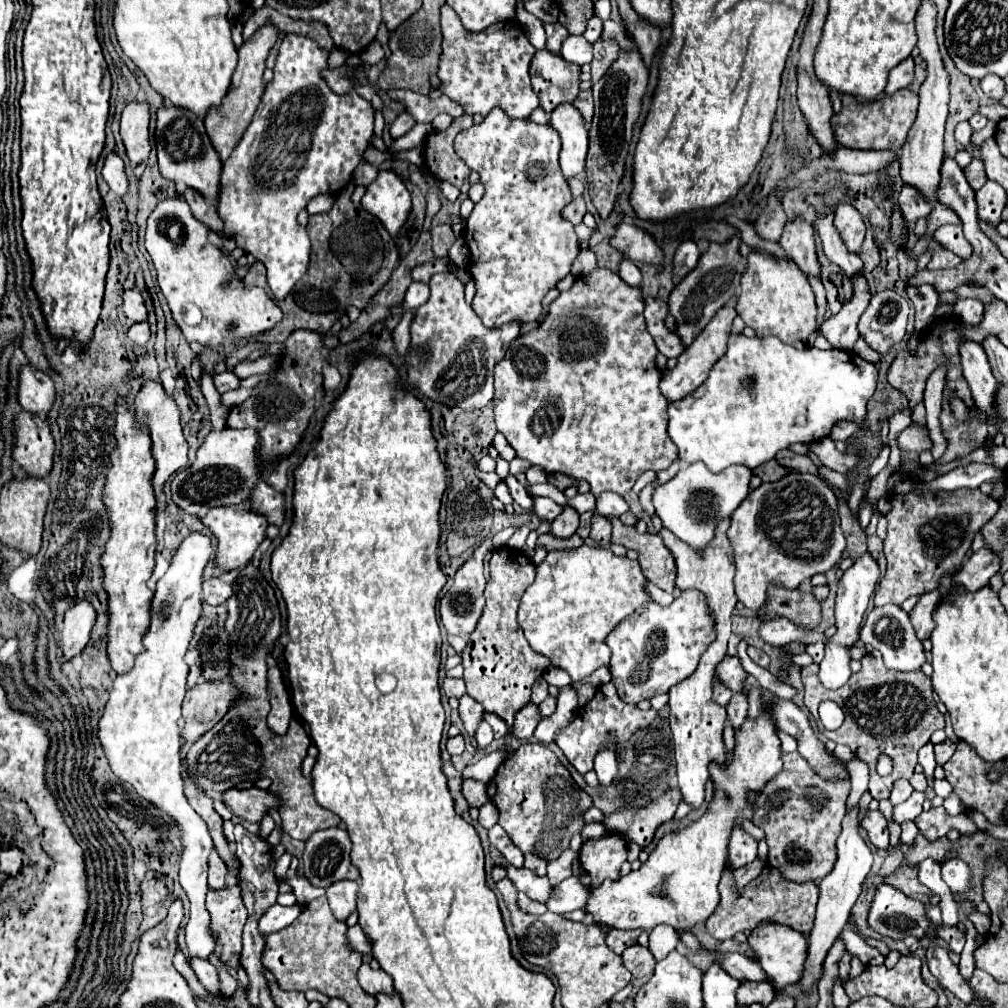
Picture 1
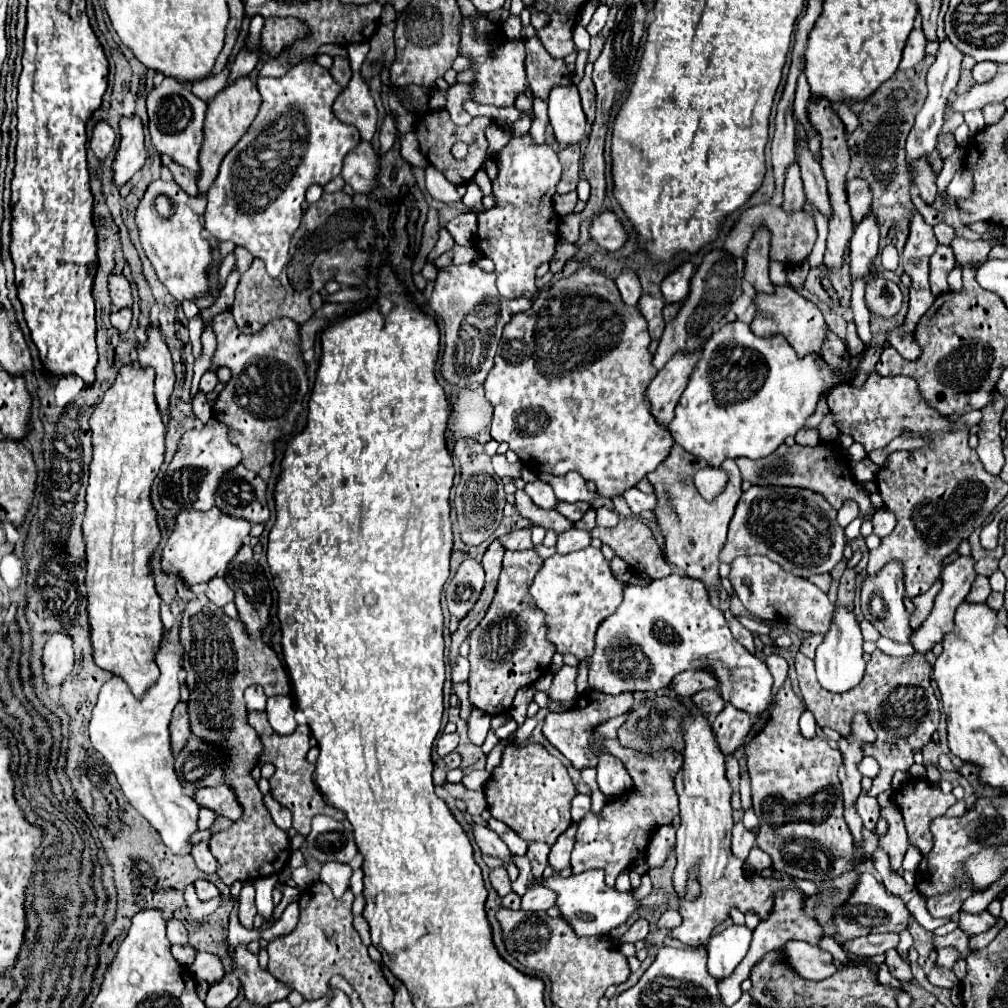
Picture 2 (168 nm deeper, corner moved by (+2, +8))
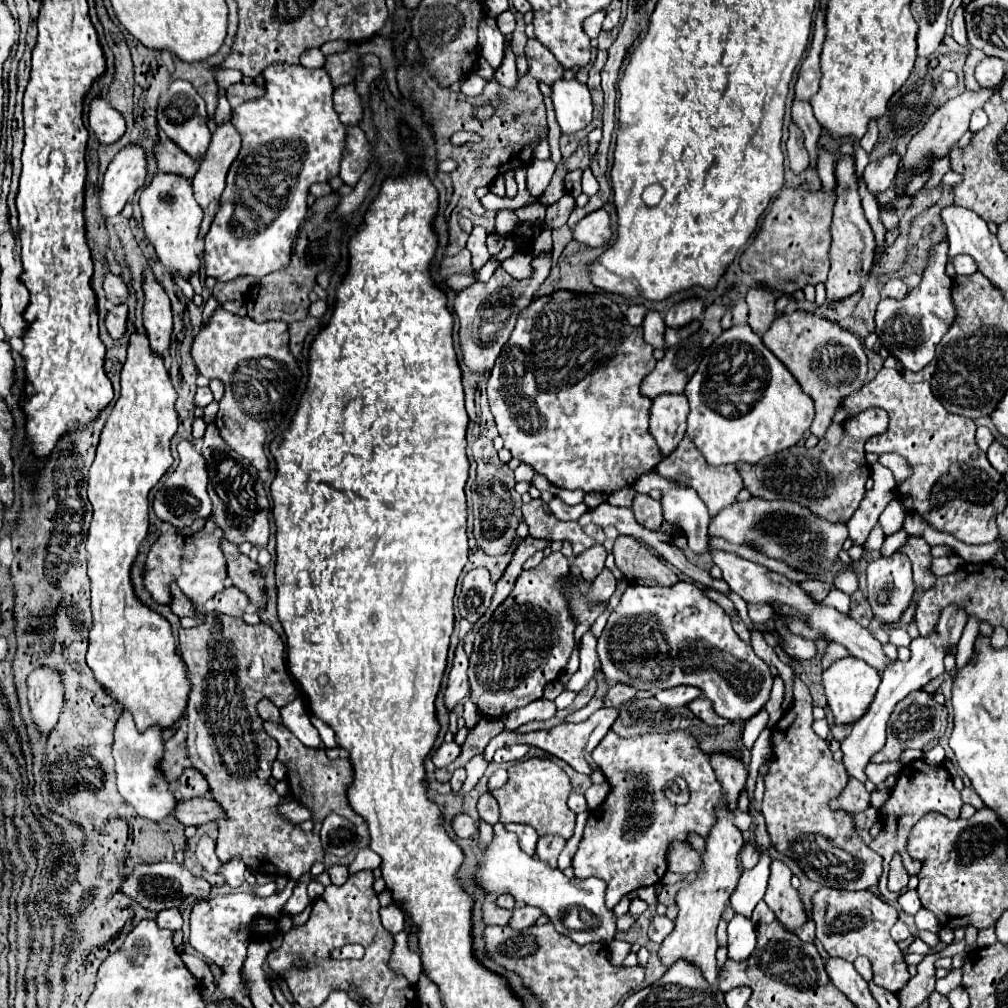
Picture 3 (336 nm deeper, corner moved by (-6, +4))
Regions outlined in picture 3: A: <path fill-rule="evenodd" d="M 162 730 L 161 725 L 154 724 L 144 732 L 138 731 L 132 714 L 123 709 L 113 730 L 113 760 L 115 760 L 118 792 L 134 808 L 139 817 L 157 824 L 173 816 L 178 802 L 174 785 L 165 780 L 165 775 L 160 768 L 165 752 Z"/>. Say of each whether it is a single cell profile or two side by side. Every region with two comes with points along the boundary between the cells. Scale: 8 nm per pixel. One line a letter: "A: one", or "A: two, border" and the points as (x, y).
A: one

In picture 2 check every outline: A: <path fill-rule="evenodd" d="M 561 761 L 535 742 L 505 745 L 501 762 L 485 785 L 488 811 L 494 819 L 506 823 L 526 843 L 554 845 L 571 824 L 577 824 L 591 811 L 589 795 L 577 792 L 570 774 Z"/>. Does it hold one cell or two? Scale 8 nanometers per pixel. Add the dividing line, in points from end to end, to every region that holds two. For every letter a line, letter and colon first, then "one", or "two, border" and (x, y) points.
A: two, border (577, 792), (570, 802), (570, 817), (573, 823)

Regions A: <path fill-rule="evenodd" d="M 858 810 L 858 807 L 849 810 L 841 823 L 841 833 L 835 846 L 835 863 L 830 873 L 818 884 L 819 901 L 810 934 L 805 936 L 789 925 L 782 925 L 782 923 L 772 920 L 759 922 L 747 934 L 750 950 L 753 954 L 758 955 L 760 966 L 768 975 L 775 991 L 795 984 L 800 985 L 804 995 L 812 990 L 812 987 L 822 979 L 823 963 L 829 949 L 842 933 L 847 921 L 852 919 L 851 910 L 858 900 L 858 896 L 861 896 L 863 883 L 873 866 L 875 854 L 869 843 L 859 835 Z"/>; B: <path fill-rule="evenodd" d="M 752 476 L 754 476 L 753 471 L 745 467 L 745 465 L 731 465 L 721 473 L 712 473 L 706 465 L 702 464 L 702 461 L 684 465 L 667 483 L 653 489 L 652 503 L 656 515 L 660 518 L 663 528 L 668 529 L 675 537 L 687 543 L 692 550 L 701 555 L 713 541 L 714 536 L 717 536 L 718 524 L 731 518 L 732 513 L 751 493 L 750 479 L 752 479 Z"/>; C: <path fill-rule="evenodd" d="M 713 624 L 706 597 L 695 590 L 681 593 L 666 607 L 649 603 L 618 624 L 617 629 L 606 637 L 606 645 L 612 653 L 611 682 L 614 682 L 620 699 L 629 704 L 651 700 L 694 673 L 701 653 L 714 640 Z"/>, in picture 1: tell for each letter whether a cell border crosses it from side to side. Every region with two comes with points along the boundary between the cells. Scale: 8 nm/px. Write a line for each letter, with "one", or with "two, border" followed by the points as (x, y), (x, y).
A: two, border (807, 936), (804, 966), (797, 984)
B: one
C: one

